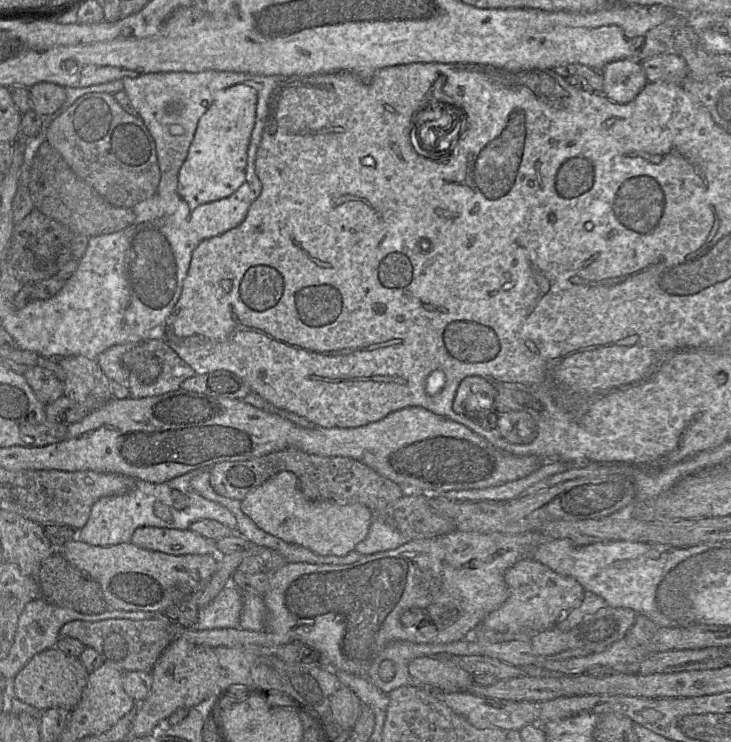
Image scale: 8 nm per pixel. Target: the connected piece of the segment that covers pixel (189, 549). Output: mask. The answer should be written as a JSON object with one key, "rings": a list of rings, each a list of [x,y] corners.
{"rings":[[[144,526],[135,530],[131,542],[138,547],[165,554],[219,555],[216,540],[188,530]]]}

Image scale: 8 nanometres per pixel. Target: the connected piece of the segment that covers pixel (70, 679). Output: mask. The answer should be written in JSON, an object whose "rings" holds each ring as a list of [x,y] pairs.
{"rings":[[[53,647],[35,655],[13,679],[13,696],[40,711],[49,708],[72,710],[82,697],[89,672],[79,660]]]}

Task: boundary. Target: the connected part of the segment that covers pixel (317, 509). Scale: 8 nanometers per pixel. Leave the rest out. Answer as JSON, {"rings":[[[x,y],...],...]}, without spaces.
{"rings":[[[282,471],[256,488],[241,502],[241,510],[265,532],[310,549],[321,556],[343,556],[368,535],[374,513],[362,504],[310,502],[300,490],[297,476]]]}

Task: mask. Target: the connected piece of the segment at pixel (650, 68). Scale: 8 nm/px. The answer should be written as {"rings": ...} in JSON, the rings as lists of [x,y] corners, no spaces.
{"rings":[[[676,52],[663,53],[642,61],[648,82],[663,81],[681,84],[689,71],[685,60]]]}

